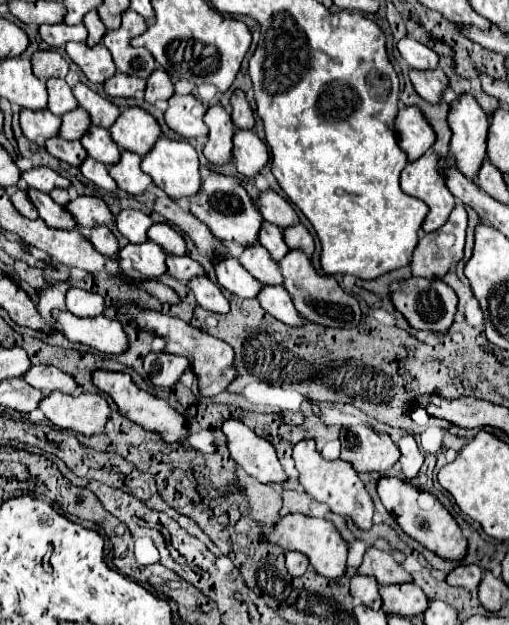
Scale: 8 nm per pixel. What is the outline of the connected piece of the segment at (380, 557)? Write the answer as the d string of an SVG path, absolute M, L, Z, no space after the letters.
M369 547L365 551L363 561L357 567L357 573L375 577L379 585L393 585L393 583L411 581L411 575L399 567L399 563L391 557L391 553L381 551L377 547Z

